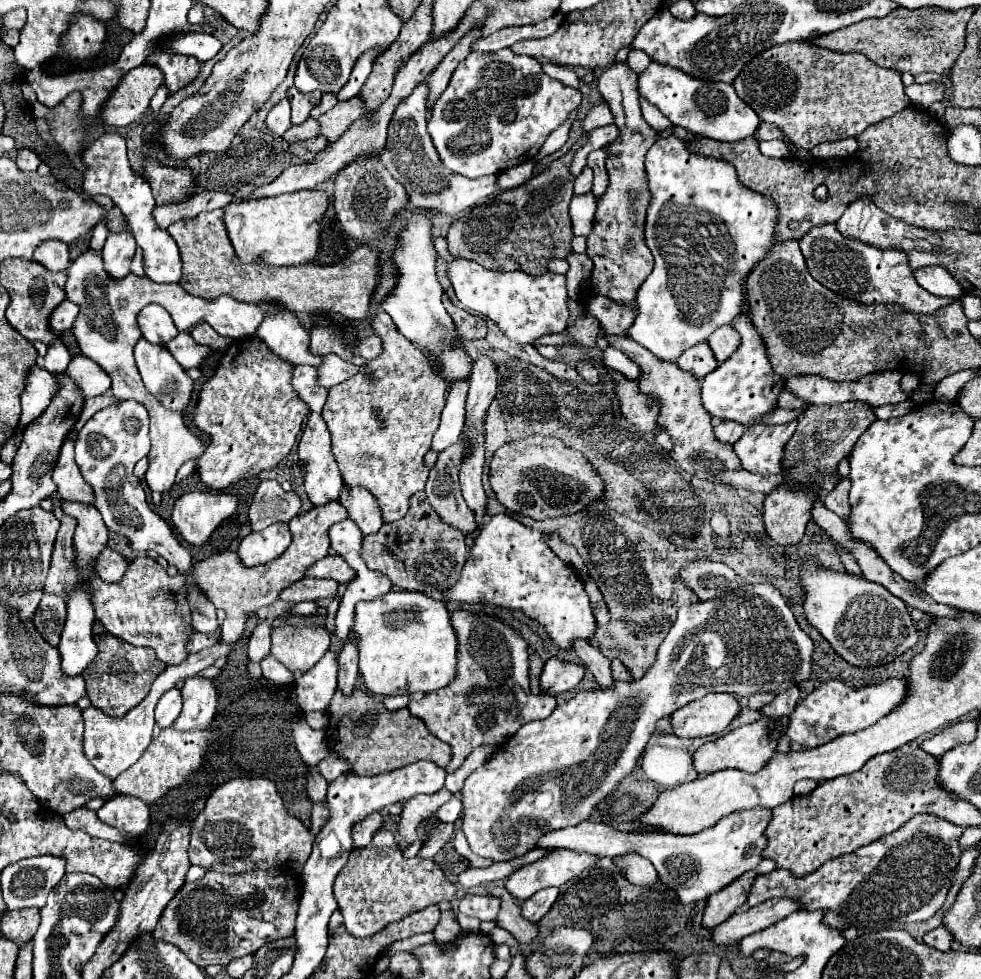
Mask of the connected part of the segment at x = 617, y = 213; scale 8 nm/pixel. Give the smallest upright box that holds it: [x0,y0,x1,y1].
[588,63,658,307]

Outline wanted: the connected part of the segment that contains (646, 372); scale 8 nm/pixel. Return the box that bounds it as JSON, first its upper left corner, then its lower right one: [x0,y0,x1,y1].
[606,337,786,495]

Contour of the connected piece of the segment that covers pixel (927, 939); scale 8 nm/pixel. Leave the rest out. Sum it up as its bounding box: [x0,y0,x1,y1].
[924,925,954,951]

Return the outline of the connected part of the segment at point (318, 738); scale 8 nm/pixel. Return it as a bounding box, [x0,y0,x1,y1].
[292,715,328,767]

